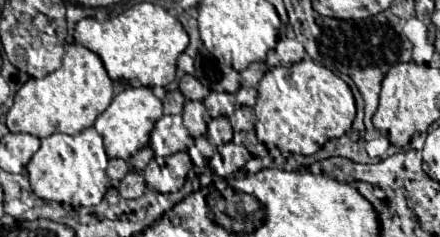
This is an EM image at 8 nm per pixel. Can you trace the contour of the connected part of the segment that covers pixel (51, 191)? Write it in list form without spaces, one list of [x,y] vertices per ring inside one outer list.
[[[93,127],[83,129],[77,135],[53,133],[41,139],[39,151],[31,157],[27,165],[31,191],[45,201],[57,201],[61,205],[99,205],[105,191],[111,187],[111,181],[105,173],[108,162],[103,139]]]

